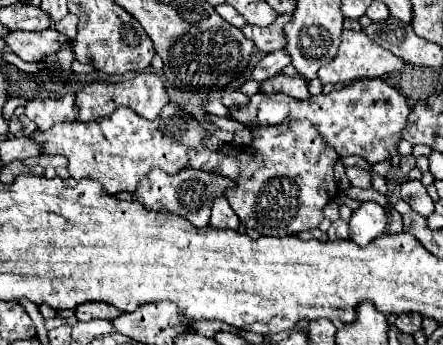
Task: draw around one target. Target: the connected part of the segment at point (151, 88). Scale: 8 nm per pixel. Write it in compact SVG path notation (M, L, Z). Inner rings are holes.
M150 71L138 73L134 79L122 81L122 83L92 83L92 85L86 85L82 91L76 93L76 107L78 107L76 121L80 121L80 123L96 121L98 117L110 115L120 105L126 105L132 111L136 111L138 115L142 115L144 119L152 121L160 115L162 107L168 105L168 93L164 89L162 79L156 73L150 73Z

